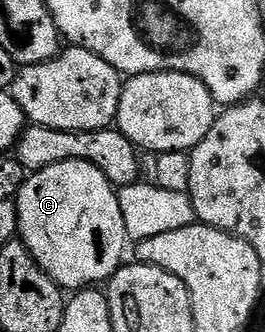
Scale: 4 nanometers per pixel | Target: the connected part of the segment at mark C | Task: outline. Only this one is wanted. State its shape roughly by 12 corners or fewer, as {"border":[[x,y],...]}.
{"border":[[86,161],[29,173],[20,240],[65,291],[100,286],[127,238]]}

